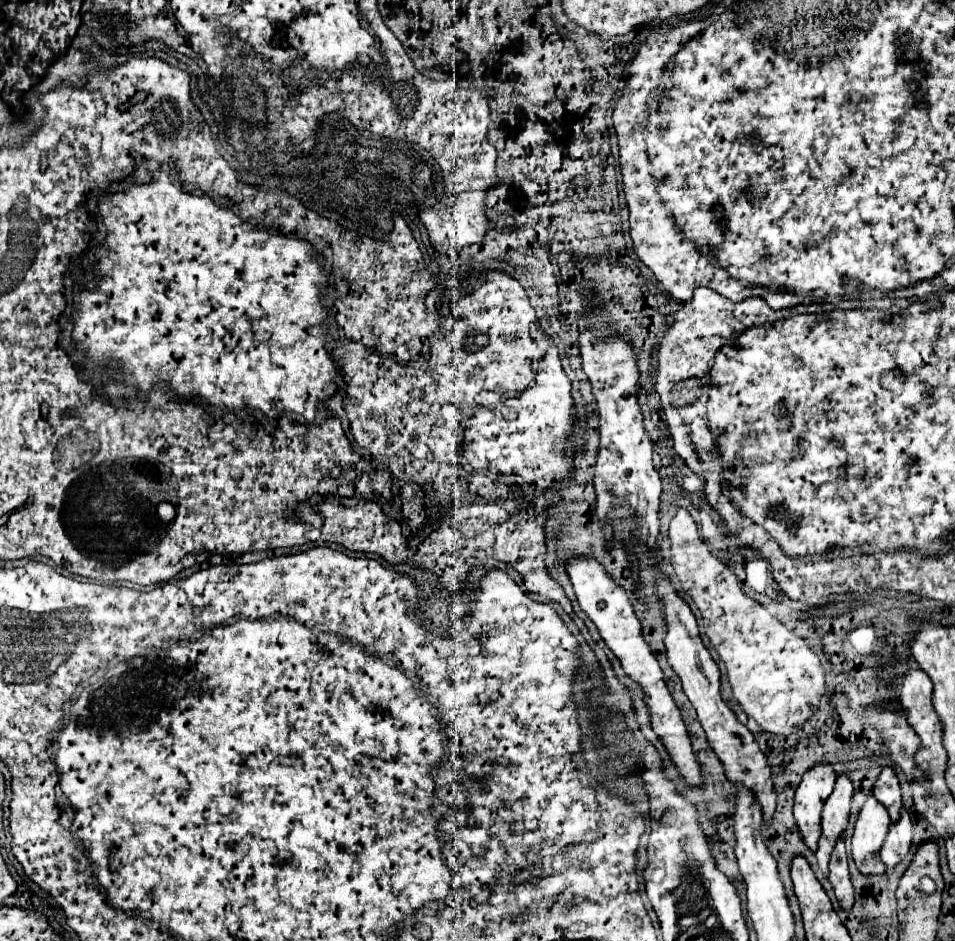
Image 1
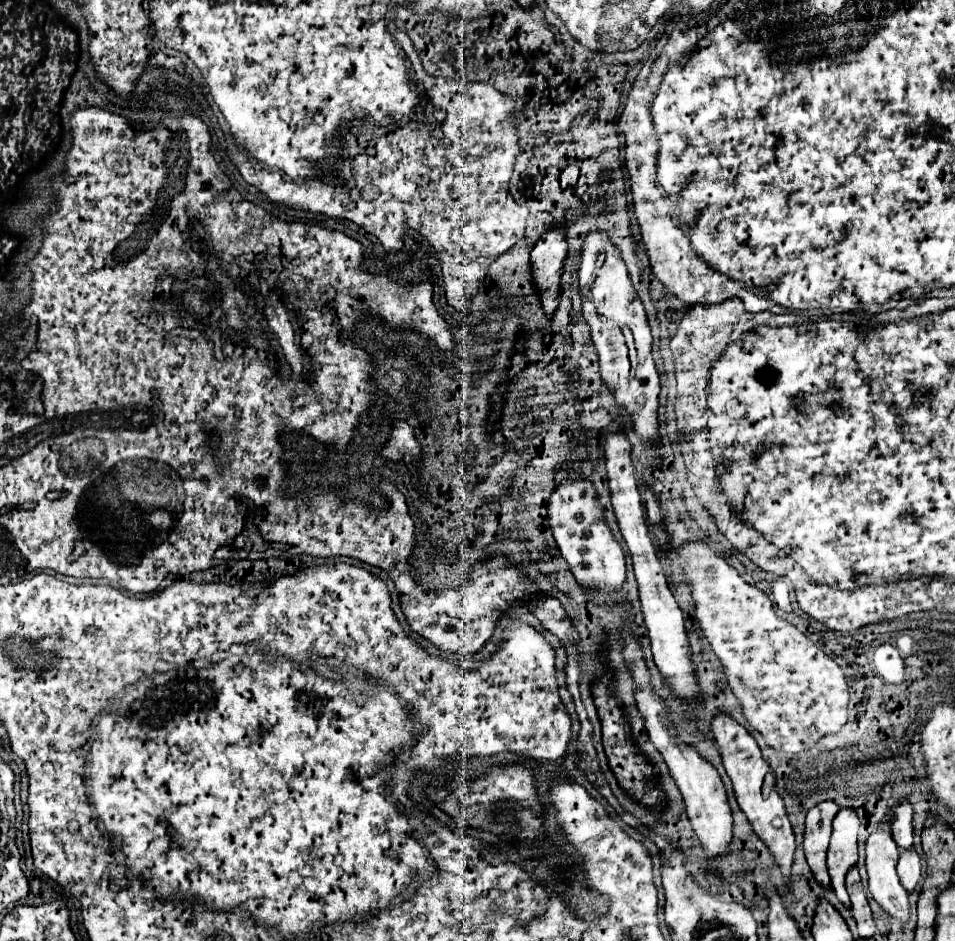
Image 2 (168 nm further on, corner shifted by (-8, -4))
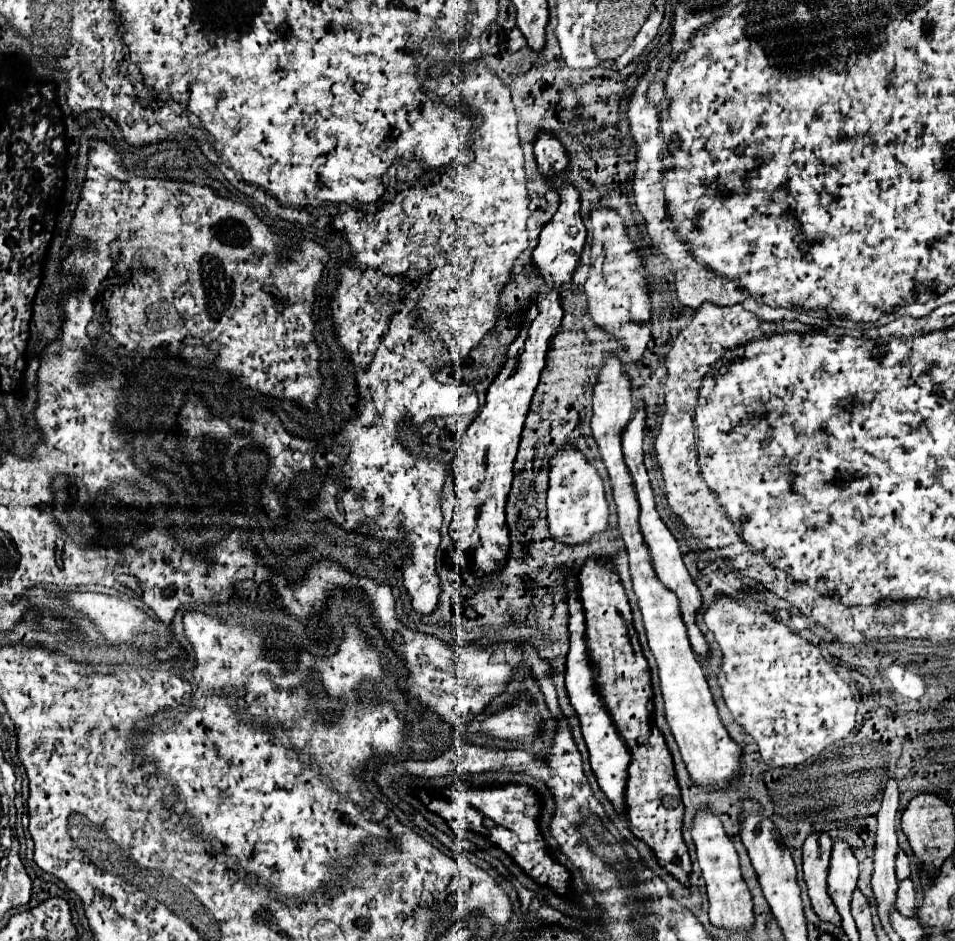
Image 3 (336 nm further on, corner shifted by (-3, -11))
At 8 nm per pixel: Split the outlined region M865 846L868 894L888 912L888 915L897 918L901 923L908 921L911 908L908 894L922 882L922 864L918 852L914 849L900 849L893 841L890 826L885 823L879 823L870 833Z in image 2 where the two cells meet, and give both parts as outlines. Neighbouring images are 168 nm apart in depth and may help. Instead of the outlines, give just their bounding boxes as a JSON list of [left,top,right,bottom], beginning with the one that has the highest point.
[[865,823,910,922],[896,849,922,892]]

